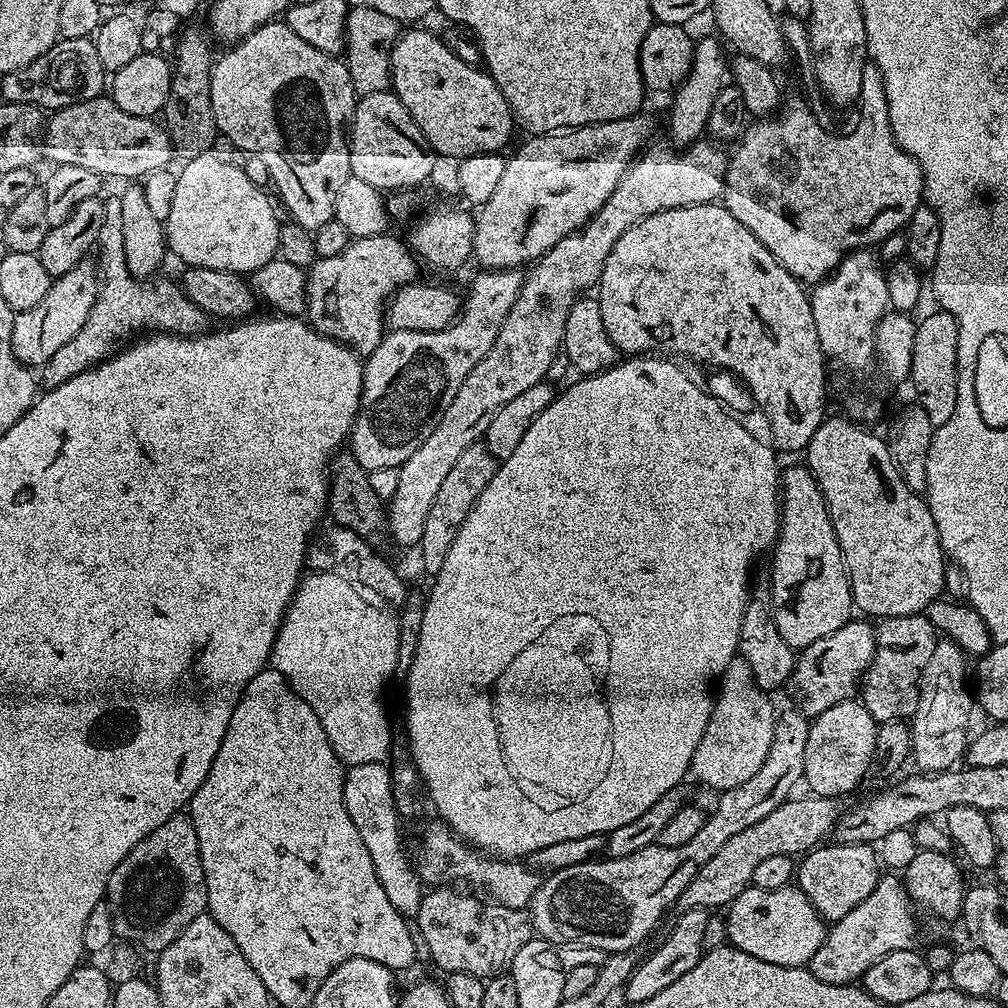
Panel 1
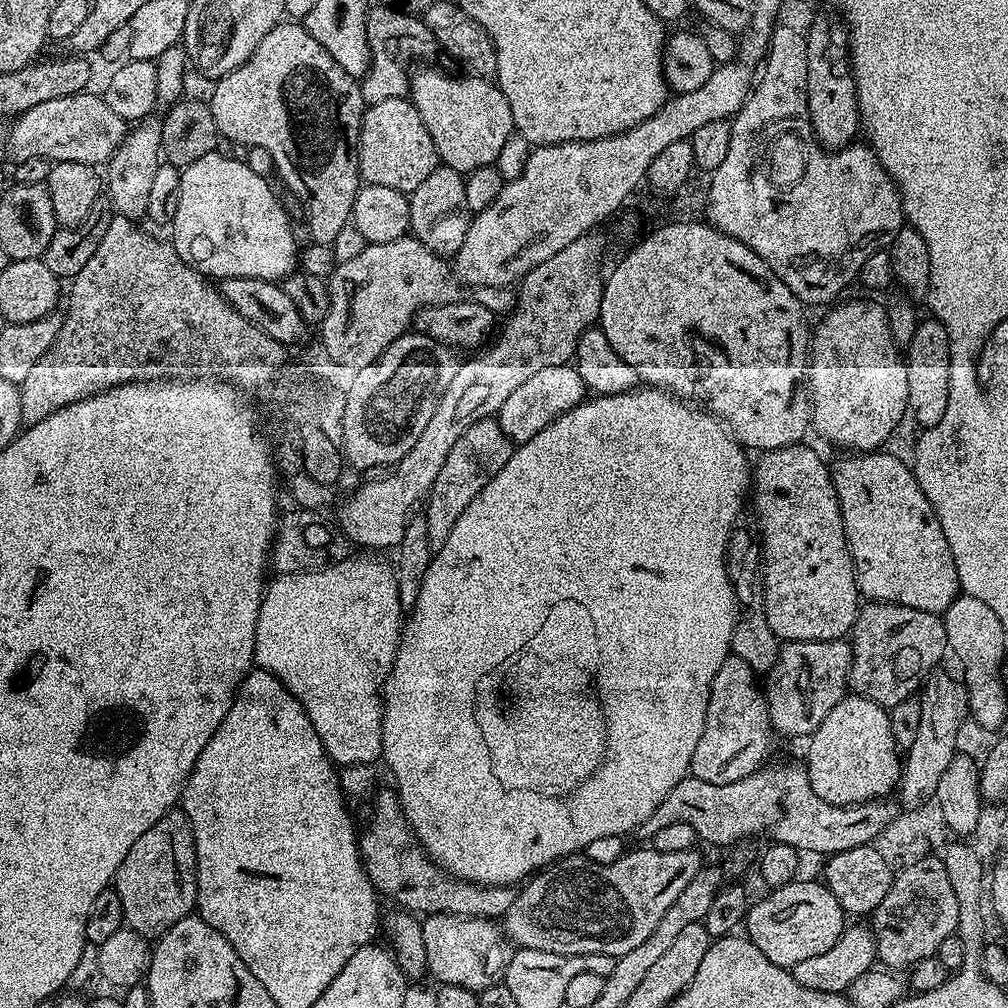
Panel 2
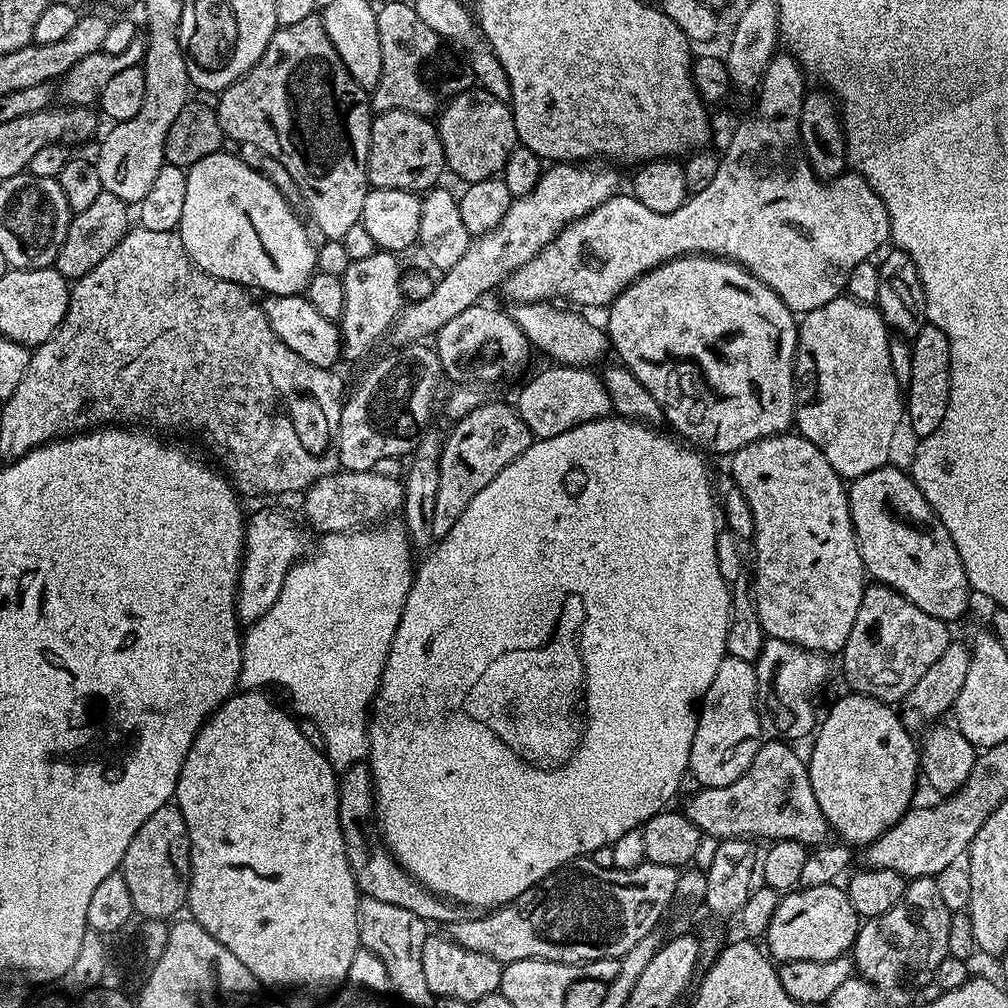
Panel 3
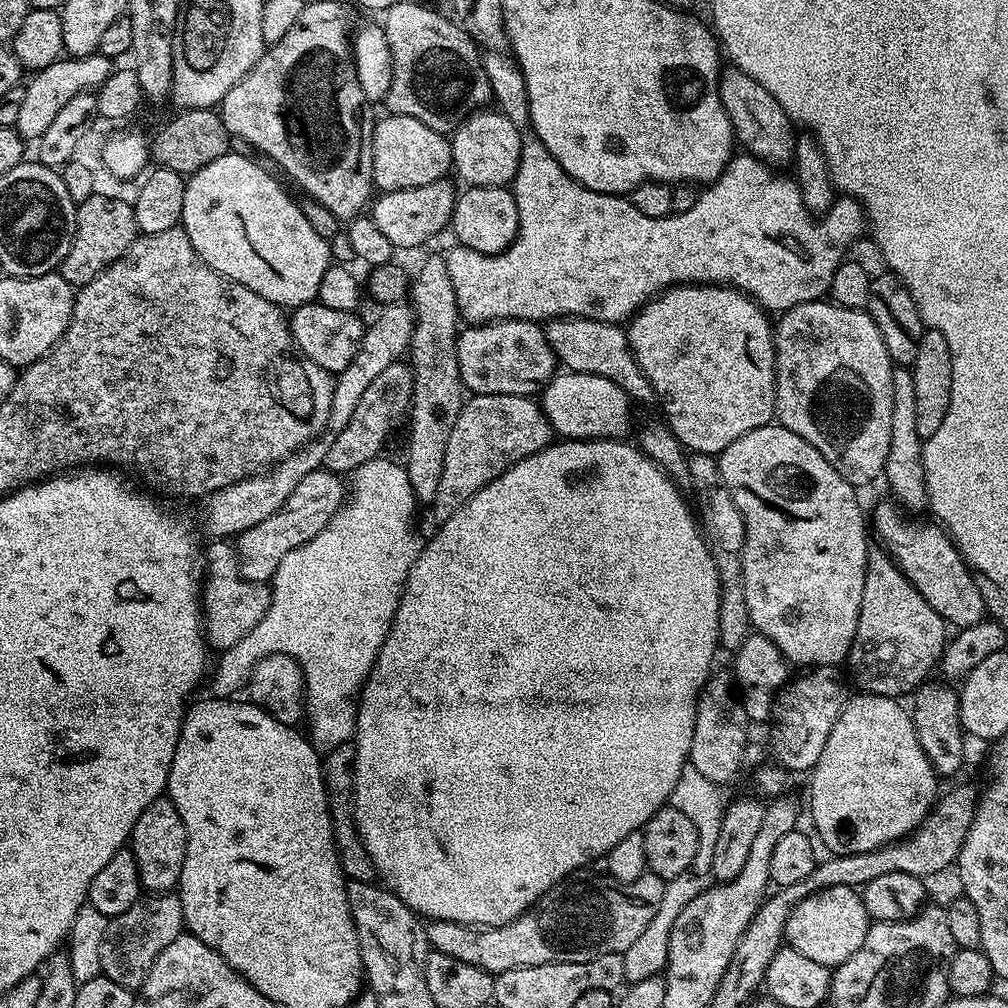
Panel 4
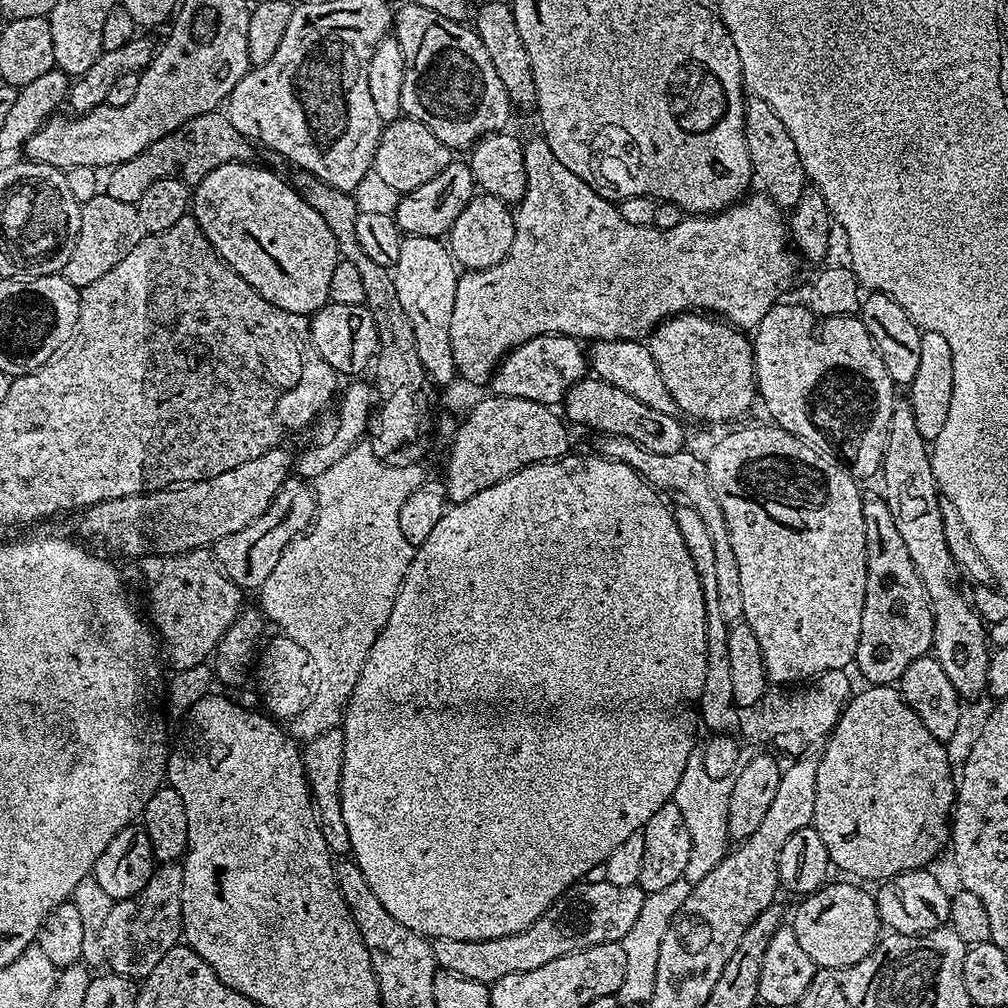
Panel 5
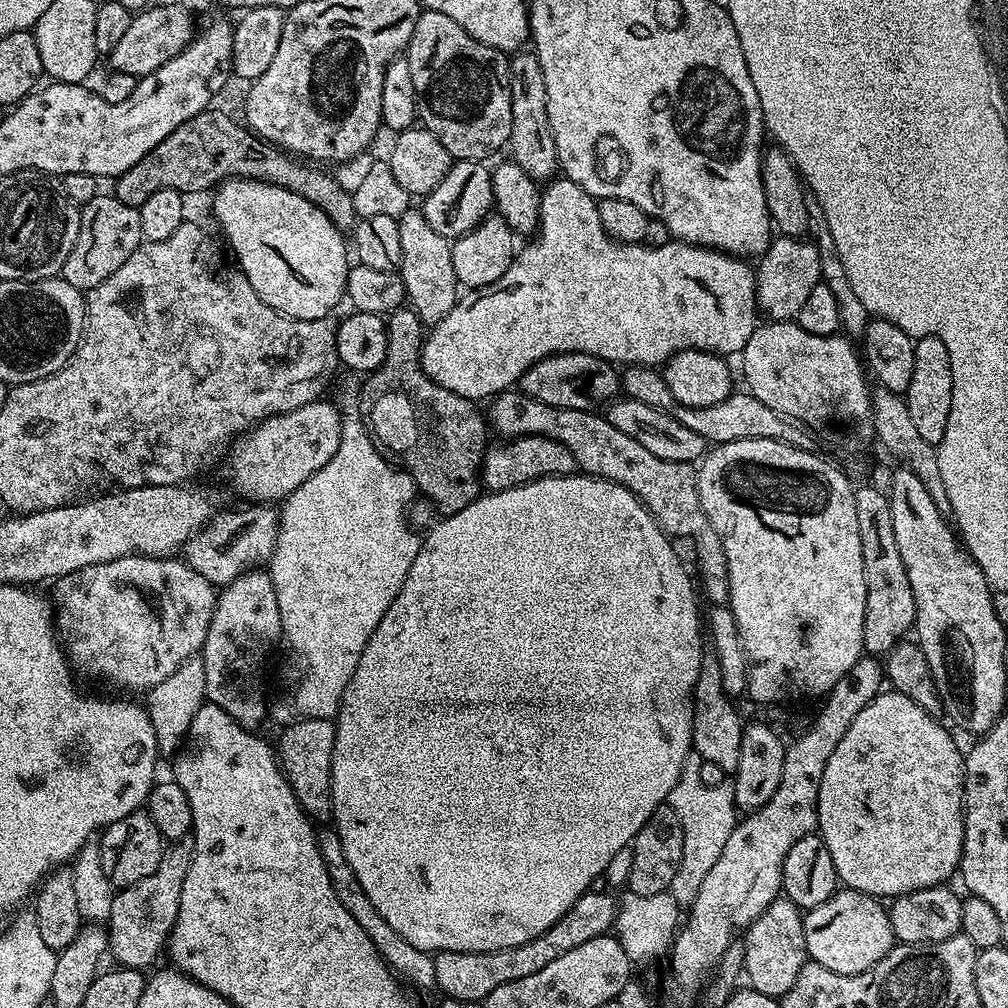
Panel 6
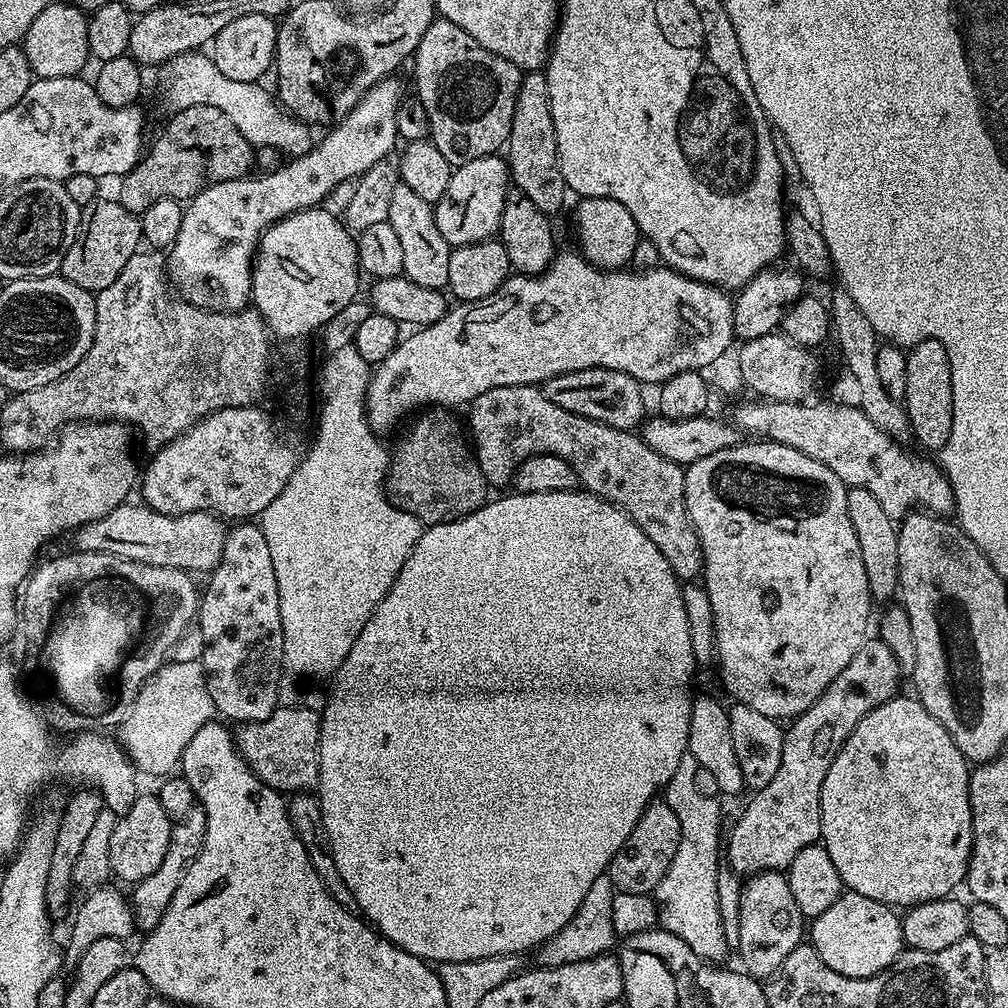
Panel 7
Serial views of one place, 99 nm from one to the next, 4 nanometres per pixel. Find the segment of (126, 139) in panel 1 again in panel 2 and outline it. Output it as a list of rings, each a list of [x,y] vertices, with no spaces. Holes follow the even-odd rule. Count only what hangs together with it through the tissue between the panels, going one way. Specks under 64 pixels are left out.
[[[85,90],[67,96],[66,98],[54,98],[50,102],[41,102],[34,106],[34,110],[26,110],[22,115],[11,121],[8,129],[8,156],[13,161],[21,160],[48,160],[55,162],[82,162],[93,166],[107,165],[112,155],[118,150],[126,135],[126,121],[118,118],[110,106],[106,106],[103,95],[92,93],[92,90]]]

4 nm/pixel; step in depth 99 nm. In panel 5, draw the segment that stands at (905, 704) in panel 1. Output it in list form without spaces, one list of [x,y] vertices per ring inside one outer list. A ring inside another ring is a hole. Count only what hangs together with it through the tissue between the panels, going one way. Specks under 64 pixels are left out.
[[[883,495],[864,496],[862,526],[866,526],[866,598],[862,610],[862,630],[856,647],[854,668],[868,679],[872,686],[892,686],[906,674],[906,666],[914,658],[932,652],[934,618],[928,595],[917,574],[910,550],[902,542],[902,534],[894,527],[890,506]]]

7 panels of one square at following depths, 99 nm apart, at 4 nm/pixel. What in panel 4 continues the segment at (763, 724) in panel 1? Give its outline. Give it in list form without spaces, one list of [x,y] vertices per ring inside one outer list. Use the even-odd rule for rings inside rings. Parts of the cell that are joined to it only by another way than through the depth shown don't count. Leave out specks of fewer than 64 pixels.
[[[713,671],[696,702],[694,738],[690,742],[688,763],[710,782],[727,785],[727,780],[734,779],[744,764],[744,751],[748,748],[748,727],[748,715],[740,703],[739,695],[734,691],[733,673]]]

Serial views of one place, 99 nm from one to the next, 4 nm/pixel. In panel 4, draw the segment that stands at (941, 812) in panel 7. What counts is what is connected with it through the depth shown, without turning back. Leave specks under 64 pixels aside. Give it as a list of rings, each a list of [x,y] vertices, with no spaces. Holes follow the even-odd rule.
[[[856,694],[848,700],[845,708],[835,722],[834,728],[830,732],[830,736],[826,739],[826,746],[822,749],[821,757],[810,771],[812,777],[812,824],[816,827],[815,835],[820,835],[819,843],[829,849],[829,853],[841,856],[842,854],[862,854],[866,850],[878,850],[884,844],[895,844],[896,841],[904,839],[912,831],[915,830],[922,821],[928,817],[932,811],[932,805],[938,799],[938,791],[936,792],[936,783],[938,777],[936,771],[932,769],[930,758],[926,758],[926,754],[922,750],[922,746],[918,742],[918,734],[916,727],[912,721],[909,709],[900,705],[899,699],[890,696],[873,696],[871,694]]]

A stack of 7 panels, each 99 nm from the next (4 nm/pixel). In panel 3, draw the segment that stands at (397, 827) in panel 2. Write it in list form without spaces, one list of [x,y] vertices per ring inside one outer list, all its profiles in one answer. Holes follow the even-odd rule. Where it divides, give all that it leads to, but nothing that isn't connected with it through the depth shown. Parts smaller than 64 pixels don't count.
[[[361,762],[343,769],[338,776],[338,818],[346,846],[346,862],[350,862],[350,874],[354,874],[356,890],[361,897],[378,898],[378,902],[391,902],[402,906],[410,914],[418,914],[429,925],[447,926],[465,920],[470,912],[463,904],[436,896],[428,888],[420,885],[400,863],[392,857],[383,840],[380,839],[378,825],[374,819],[376,806],[372,790],[372,772],[367,763]]]

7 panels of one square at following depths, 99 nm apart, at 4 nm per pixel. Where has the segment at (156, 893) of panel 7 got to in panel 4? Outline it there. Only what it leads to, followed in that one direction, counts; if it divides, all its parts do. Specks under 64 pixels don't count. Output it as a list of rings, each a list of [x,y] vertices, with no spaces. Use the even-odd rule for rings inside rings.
[[[172,892],[148,894],[134,902],[126,914],[111,917],[106,930],[106,938],[102,938],[102,974],[110,978],[110,982],[118,982],[118,986],[139,990],[144,985],[146,974],[150,974],[150,966],[154,966],[154,958],[174,942],[185,931],[182,902],[179,895]]]

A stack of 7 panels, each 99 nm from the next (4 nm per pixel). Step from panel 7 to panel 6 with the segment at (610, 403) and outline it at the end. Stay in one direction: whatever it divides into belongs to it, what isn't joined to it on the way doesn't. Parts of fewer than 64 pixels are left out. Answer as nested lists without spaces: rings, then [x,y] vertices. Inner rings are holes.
[[[560,352],[534,362],[534,366],[522,374],[518,388],[530,398],[550,406],[591,409],[600,406],[596,404],[607,405],[621,395],[622,376],[613,365],[606,360],[599,360],[597,356],[585,352]]]

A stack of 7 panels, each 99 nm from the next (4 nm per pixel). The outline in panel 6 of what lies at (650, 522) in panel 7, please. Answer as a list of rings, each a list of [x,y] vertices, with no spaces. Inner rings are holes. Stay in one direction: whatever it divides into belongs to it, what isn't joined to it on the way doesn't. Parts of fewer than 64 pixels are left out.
[[[509,390],[500,393],[491,401],[492,409],[487,409],[486,420],[491,431],[496,432],[500,438],[515,438],[518,436],[545,436],[554,438],[566,446],[570,446],[570,454],[574,454],[577,469],[581,473],[587,474],[598,480],[609,480],[626,490],[635,494],[636,499],[648,509],[652,519],[668,533],[669,537],[677,538],[681,536],[684,540],[692,543],[692,548],[696,551],[696,568],[700,571],[698,576],[698,588],[708,599],[709,605],[727,605],[730,594],[730,578],[726,570],[726,550],[722,550],[722,538],[718,538],[718,530],[710,526],[710,518],[702,510],[702,502],[698,498],[698,486],[696,485],[697,469],[689,462],[674,462],[666,458],[658,458],[658,454],[650,454],[642,442],[630,438],[630,434],[622,434],[618,426],[614,426],[607,418],[607,415],[598,413],[596,410],[587,408],[559,408],[550,406],[541,400],[530,398],[519,390]]]

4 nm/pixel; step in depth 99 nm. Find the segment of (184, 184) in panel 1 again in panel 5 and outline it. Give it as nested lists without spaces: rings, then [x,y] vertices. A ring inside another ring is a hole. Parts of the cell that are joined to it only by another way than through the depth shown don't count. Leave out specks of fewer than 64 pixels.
[[[241,162],[210,170],[210,174],[206,174],[206,178],[202,178],[191,193],[191,215],[196,217],[198,226],[202,226],[216,253],[237,274],[246,278],[246,282],[250,282],[262,298],[287,312],[308,316],[329,303],[330,278],[338,263],[334,234],[330,226],[326,226],[322,214],[310,207],[285,177],[283,180],[270,169],[255,168],[254,165],[252,162]]]

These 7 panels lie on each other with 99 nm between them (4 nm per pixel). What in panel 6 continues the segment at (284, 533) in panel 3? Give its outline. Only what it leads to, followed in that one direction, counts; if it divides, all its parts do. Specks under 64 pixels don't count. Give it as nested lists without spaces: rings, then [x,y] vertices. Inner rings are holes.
[[[119,556],[110,562],[86,566],[59,577],[55,584],[55,611],[80,612],[81,616],[80,625],[69,630],[69,644],[66,644],[69,657],[78,654],[75,671],[79,673],[90,668],[90,678],[105,680],[116,688],[143,690],[151,690],[158,682],[170,678],[178,666],[193,659],[203,649],[218,595],[214,585],[206,582],[206,578],[183,559],[158,556]]]

